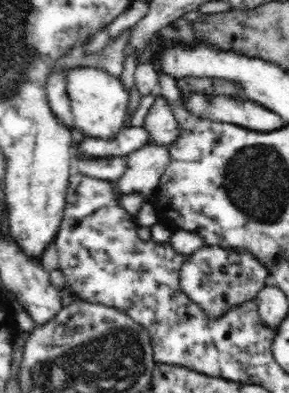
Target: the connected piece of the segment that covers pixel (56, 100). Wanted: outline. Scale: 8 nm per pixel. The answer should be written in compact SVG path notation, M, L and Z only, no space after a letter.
M65 71L48 74L46 94L52 114L68 128L75 131L74 115L71 102L66 90Z

